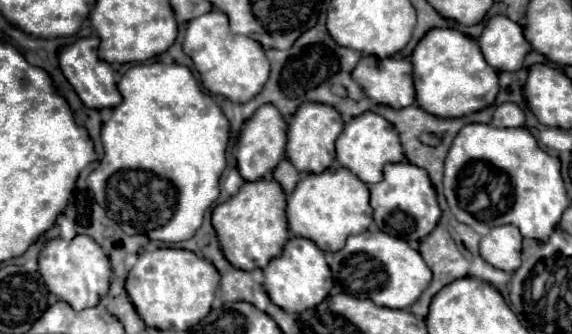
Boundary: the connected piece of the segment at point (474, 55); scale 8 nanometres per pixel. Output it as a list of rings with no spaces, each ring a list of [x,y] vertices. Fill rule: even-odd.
[[[432,29],[412,53],[418,105],[436,117],[464,117],[490,107],[498,95],[498,71],[484,63],[478,43],[454,29]]]

